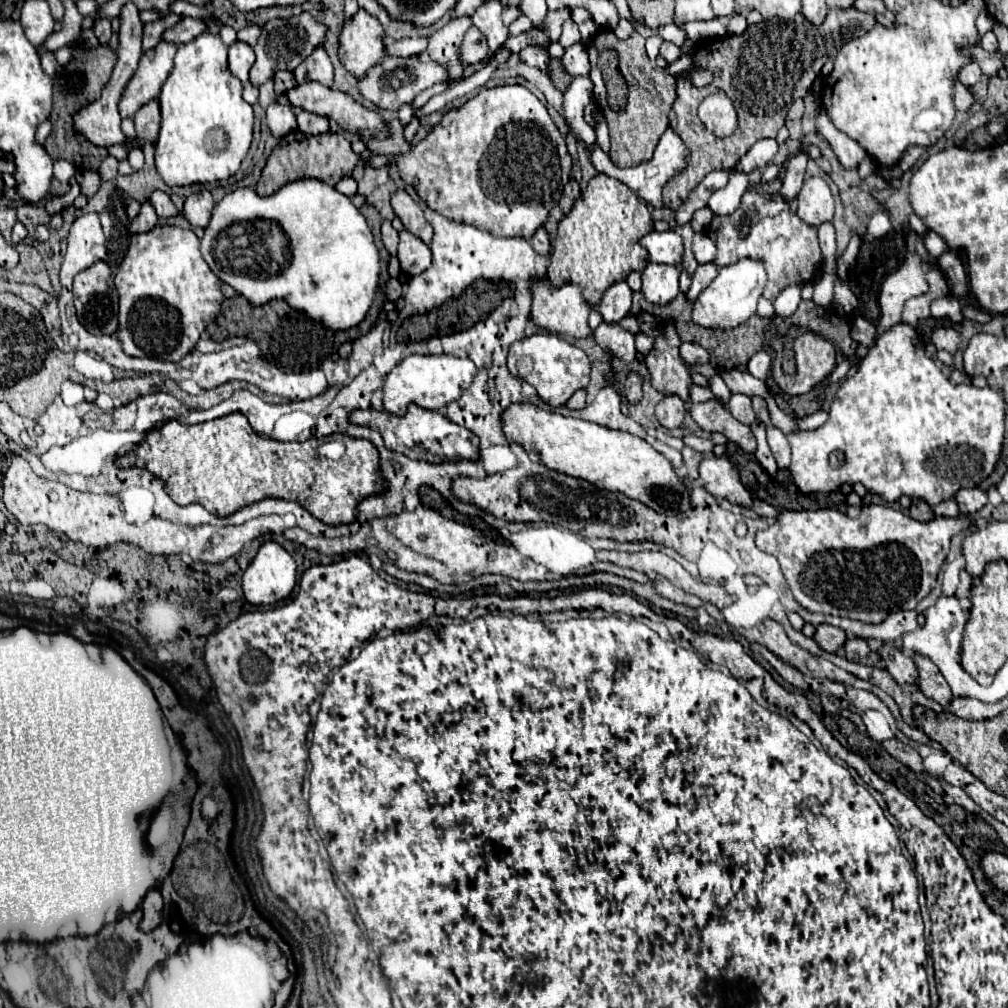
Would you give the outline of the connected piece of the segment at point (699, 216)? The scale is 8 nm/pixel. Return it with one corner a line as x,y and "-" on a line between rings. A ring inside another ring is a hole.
702,208
702,210
698,210
698,212
694,212
694,216
692,216
692,230
694,232
704,232
704,228
710,224
710,220
712,220
712,212
708,210
708,208

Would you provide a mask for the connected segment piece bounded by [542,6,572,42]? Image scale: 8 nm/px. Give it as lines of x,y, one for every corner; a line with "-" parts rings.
564,6
564,8
558,8
558,10
550,10
542,22
542,30
548,34
550,42
558,42
558,38
562,36
562,24
570,18
570,12
572,8

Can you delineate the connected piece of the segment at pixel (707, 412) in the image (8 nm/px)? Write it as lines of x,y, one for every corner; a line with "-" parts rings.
704,402
704,404
690,404
690,416
696,424
706,432
720,432
734,444
738,444
744,452
756,452
756,438
750,432
750,426
740,424
732,414
722,408
718,402

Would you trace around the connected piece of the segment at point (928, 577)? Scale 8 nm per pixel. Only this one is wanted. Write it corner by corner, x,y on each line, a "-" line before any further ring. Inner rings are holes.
864,506
858,518
848,518
836,509
818,510
784,510
780,512
774,526
756,534
756,546
762,552
776,556
784,578
794,594
794,600
810,610
832,616
846,616
852,620
860,620
866,624
878,624
888,614
900,610
914,610
916,604
928,596
934,588
936,576
940,572
942,562
946,560
950,538
970,524
968,516
958,518
934,518
930,522
918,522
898,510
888,506
-
914,560
920,566
920,574
914,574

